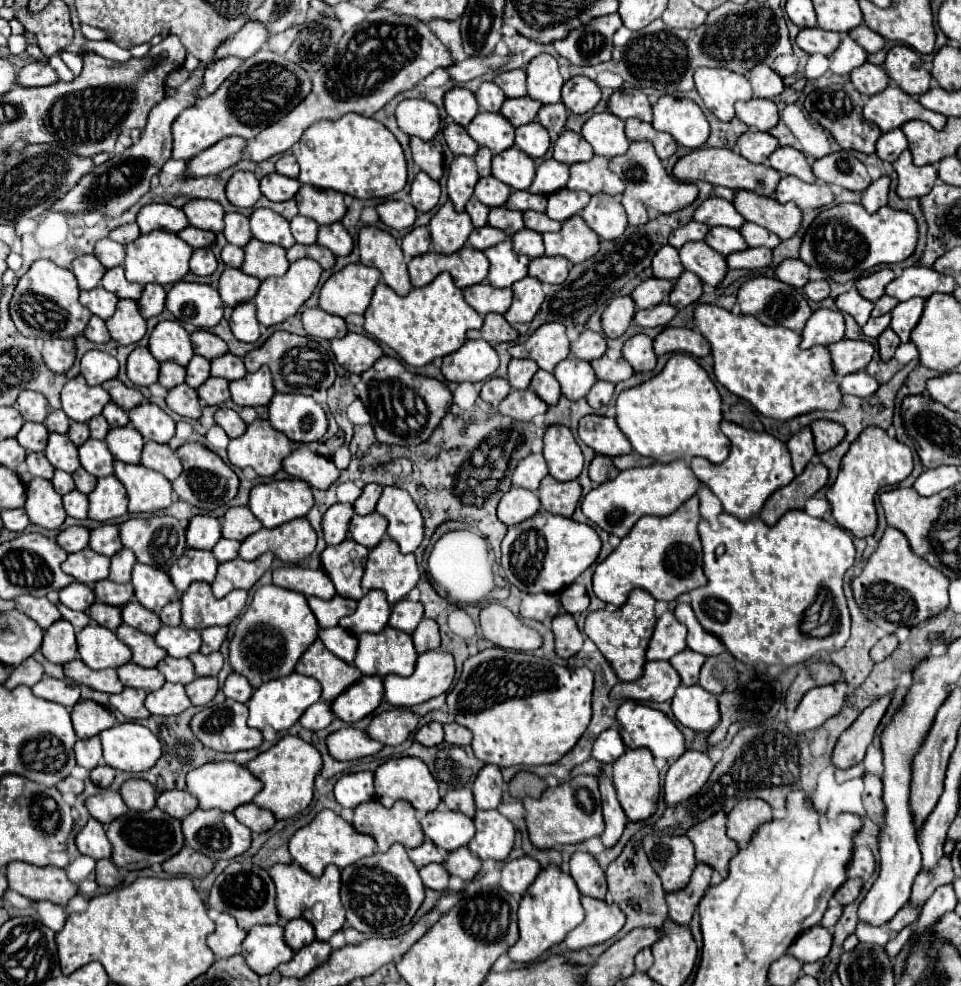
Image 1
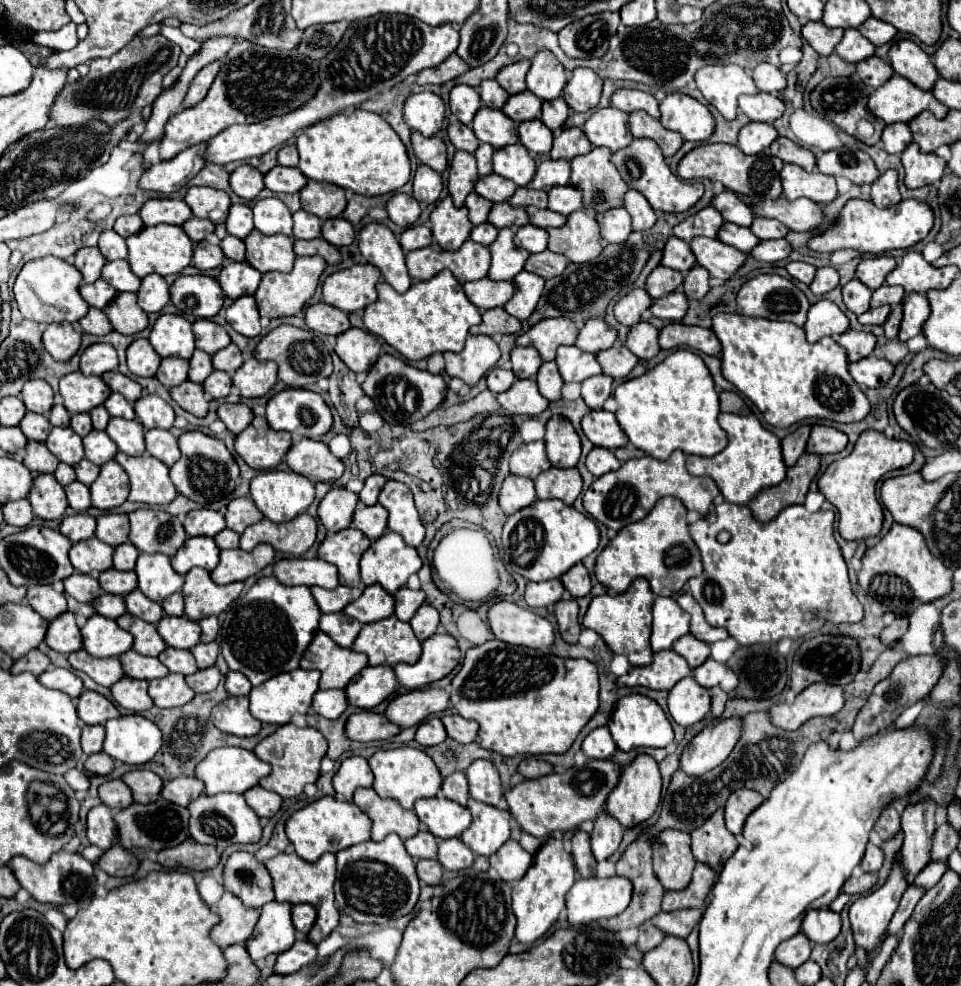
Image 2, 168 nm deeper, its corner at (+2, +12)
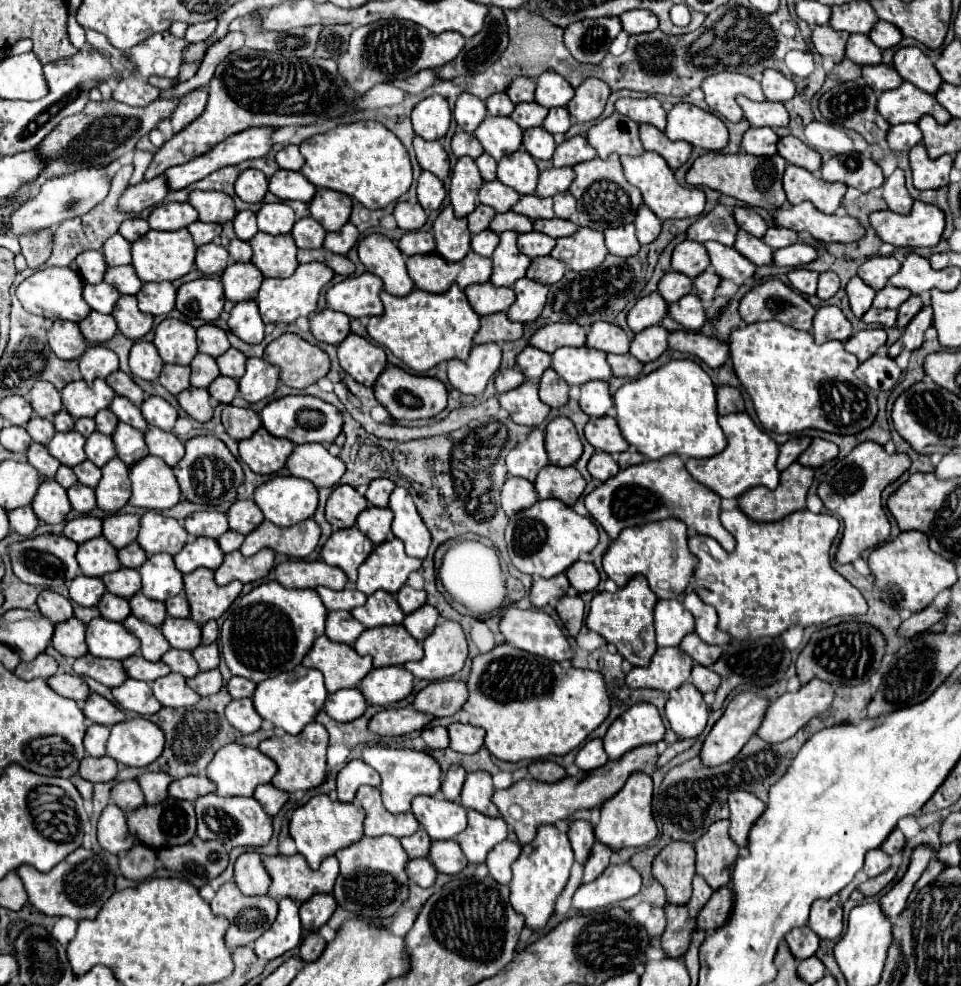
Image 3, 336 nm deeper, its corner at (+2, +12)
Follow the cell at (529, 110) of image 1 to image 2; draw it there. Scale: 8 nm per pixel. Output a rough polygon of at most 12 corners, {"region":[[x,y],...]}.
{"region":[[530,90],[506,100],[504,112],[514,122],[540,116],[542,100]]}

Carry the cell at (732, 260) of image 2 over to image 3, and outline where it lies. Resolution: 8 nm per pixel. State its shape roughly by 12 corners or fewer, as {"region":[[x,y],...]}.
{"region":[[706,242],[720,278],[742,286],[756,266],[736,248]]}

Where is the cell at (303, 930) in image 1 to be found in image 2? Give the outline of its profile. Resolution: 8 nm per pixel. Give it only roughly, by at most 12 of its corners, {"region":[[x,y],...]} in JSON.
{"region":[[310,904],[292,906],[292,924],[308,934],[316,920]]}

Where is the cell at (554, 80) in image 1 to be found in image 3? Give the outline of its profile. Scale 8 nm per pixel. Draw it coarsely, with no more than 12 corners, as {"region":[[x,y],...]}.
{"region":[[556,72],[542,74],[536,102],[548,110],[566,106],[574,88]]}

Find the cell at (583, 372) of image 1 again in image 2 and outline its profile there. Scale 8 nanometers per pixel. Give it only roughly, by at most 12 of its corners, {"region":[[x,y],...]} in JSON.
{"region":[[560,346],[556,364],[564,382],[602,372],[596,356]]}

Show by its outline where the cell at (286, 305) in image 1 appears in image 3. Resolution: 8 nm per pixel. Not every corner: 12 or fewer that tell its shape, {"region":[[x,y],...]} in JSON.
{"region":[[300,264],[264,278],[256,298],[264,324],[292,324],[316,312],[334,272]]}

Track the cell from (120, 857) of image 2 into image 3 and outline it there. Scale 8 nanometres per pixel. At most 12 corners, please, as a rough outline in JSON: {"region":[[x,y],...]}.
{"region":[[136,844],[120,858],[128,880],[146,880],[156,870],[156,850]]}

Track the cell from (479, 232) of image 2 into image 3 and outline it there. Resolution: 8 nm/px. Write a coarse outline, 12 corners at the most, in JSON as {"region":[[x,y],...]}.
{"region":[[484,230],[472,236],[472,250],[490,258],[500,242],[498,234]]}

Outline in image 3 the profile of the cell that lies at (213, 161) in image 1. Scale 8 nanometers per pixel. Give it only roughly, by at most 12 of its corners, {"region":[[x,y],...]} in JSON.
{"region":[[164,176],[130,186],[118,210],[138,214],[164,200]]}

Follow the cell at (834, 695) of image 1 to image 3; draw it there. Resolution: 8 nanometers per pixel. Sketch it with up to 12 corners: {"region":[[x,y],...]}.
{"region":[[812,680],[772,702],[756,732],[768,744],[794,736],[830,708],[834,688]]}

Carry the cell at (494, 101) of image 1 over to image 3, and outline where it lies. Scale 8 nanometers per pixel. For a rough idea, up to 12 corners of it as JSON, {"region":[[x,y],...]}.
{"region":[[506,94],[488,98],[488,114],[510,116],[514,104]]}

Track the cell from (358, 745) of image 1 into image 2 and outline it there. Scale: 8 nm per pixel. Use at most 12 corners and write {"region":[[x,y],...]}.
{"region":[[374,712],[352,714],[344,732],[356,742],[384,740],[398,726]]}

